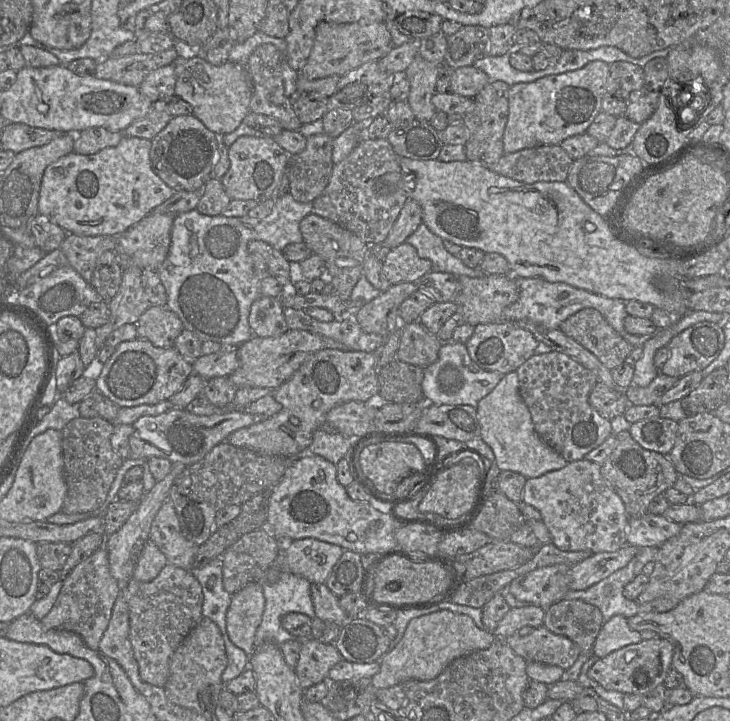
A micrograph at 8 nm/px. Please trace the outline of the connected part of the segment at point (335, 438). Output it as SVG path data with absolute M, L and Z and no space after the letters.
M323 428L315 431L313 441L308 447L308 454L317 455L337 464L350 451L353 440L339 432L329 433Z

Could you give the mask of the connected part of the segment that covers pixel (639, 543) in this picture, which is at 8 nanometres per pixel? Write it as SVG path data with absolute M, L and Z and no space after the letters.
M646 514L641 518L630 518L627 525L627 542L637 548L659 547L678 535L682 525L666 519L663 515Z

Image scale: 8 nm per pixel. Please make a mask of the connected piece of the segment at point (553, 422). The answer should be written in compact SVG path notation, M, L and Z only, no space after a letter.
M555 350L544 354L534 354L516 372L519 378L519 391L531 413L535 431L567 462L584 459L590 451L615 434L617 423L612 423L602 417L589 403L589 394L598 382L597 377L568 355Z

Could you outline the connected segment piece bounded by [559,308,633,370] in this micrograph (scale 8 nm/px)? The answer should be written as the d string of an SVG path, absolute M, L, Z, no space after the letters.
M584 308L560 324L560 330L612 370L625 363L633 347L596 309Z

